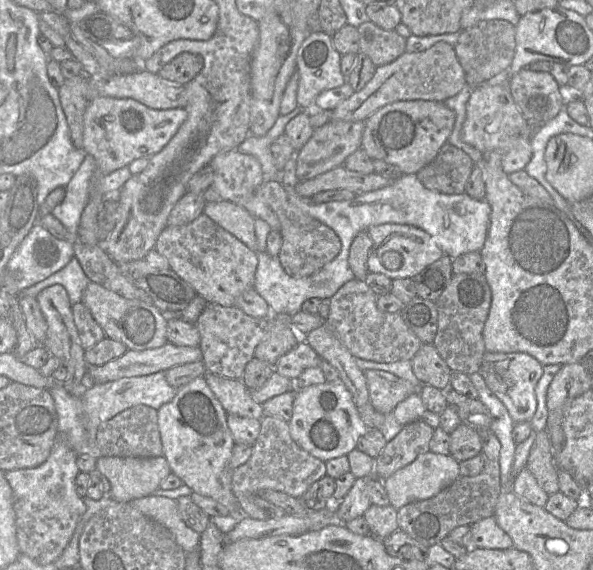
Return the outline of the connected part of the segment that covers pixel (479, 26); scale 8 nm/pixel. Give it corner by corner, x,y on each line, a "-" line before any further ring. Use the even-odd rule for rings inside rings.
502,19
479,21
472,27
461,30
454,49
465,72
467,85
479,86
501,71
509,69
515,54
515,34
516,27

